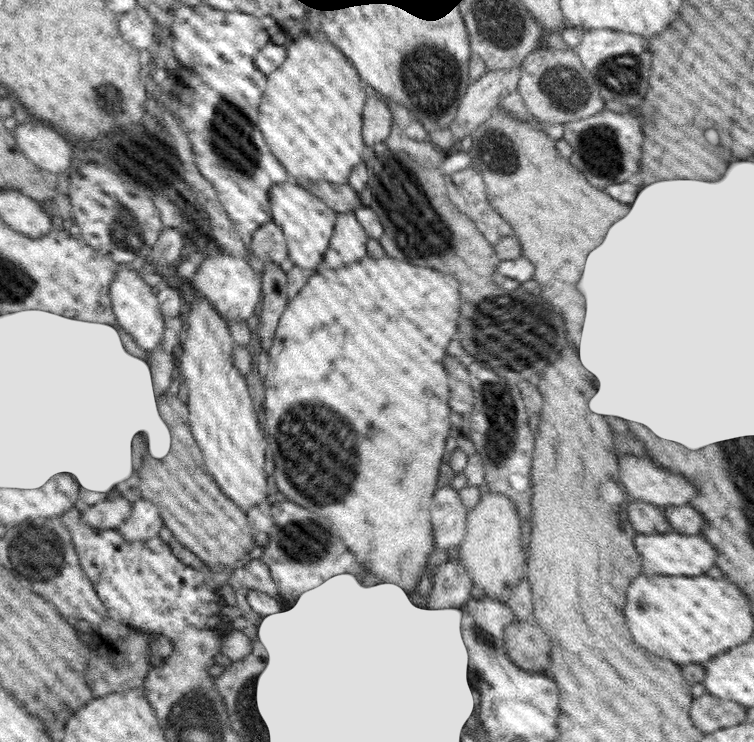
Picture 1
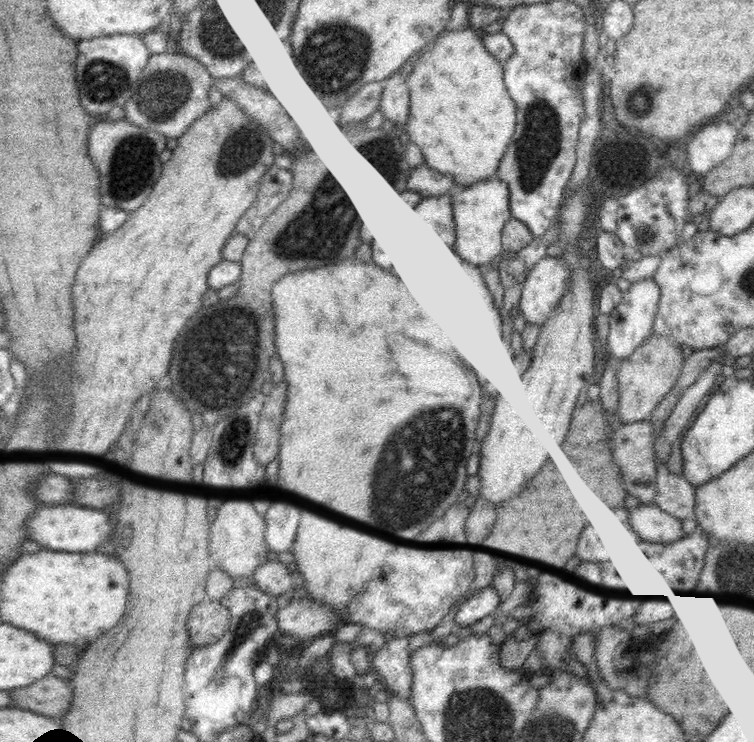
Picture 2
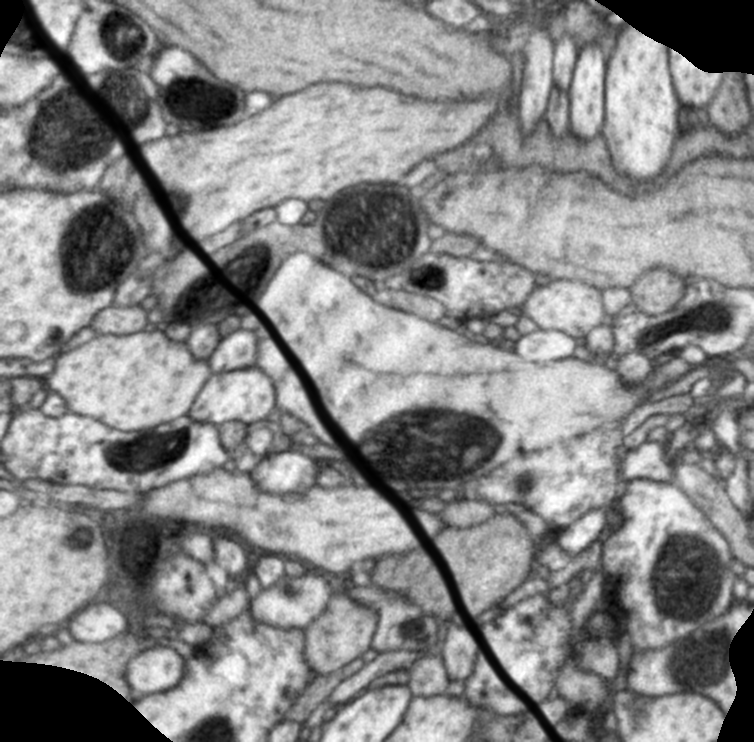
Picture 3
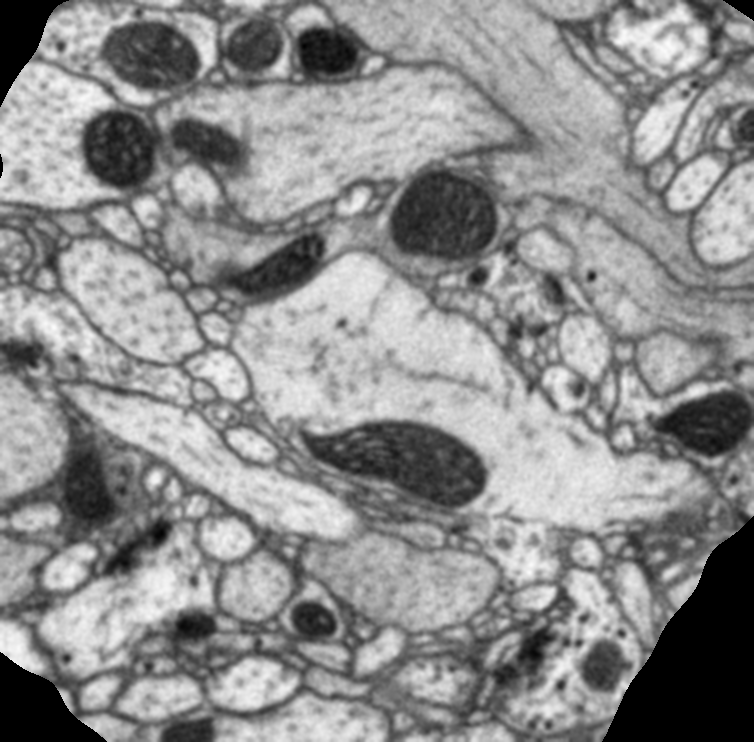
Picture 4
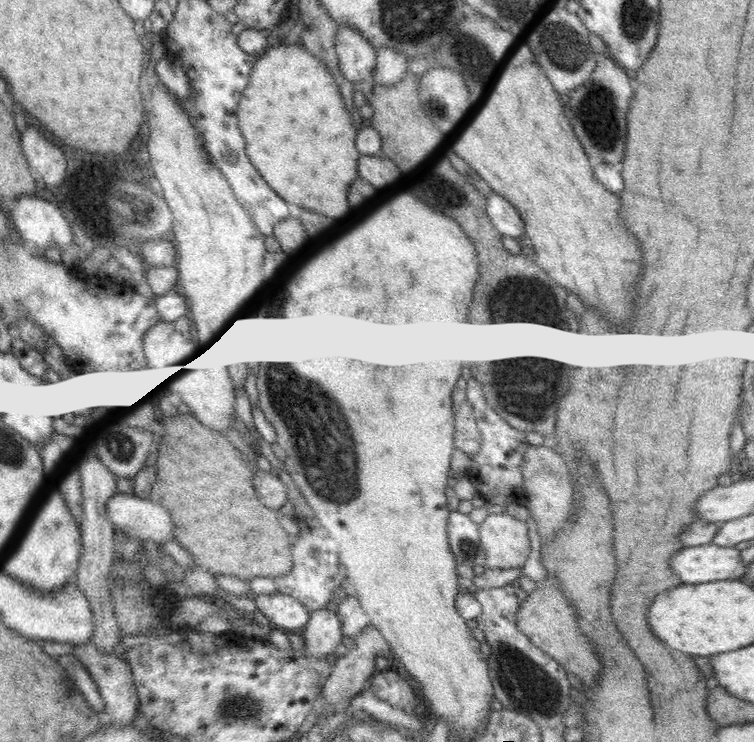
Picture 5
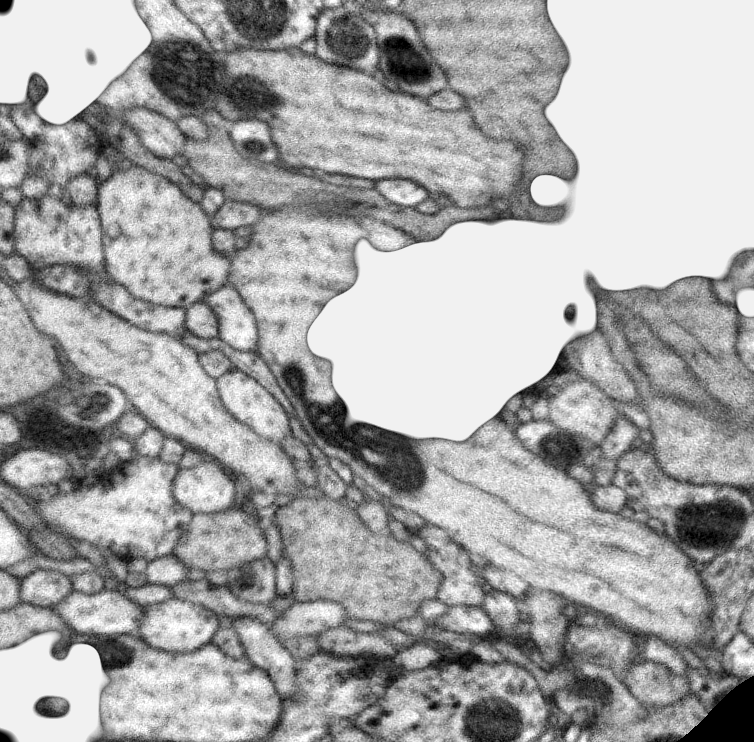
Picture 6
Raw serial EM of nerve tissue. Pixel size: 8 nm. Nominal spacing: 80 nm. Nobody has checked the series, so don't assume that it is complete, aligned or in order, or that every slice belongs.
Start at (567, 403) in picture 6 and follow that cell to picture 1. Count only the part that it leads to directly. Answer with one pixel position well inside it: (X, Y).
(493, 554)

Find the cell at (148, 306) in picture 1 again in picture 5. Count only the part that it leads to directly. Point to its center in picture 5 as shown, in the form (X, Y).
(168, 354)

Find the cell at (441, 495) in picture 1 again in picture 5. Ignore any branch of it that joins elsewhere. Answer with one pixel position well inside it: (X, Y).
(467, 548)

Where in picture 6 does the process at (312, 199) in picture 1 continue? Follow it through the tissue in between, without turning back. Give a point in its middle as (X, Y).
(236, 323)

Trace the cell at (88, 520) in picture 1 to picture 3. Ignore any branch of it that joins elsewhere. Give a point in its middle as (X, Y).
(459, 652)

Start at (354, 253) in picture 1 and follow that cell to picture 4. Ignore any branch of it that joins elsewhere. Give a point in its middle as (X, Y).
(215, 327)

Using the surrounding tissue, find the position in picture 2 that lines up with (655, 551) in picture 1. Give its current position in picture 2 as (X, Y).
(99, 526)

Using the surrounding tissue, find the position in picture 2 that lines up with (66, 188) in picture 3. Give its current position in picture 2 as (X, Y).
(298, 9)

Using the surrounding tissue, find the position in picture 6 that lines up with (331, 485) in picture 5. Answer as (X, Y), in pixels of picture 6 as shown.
(404, 477)

